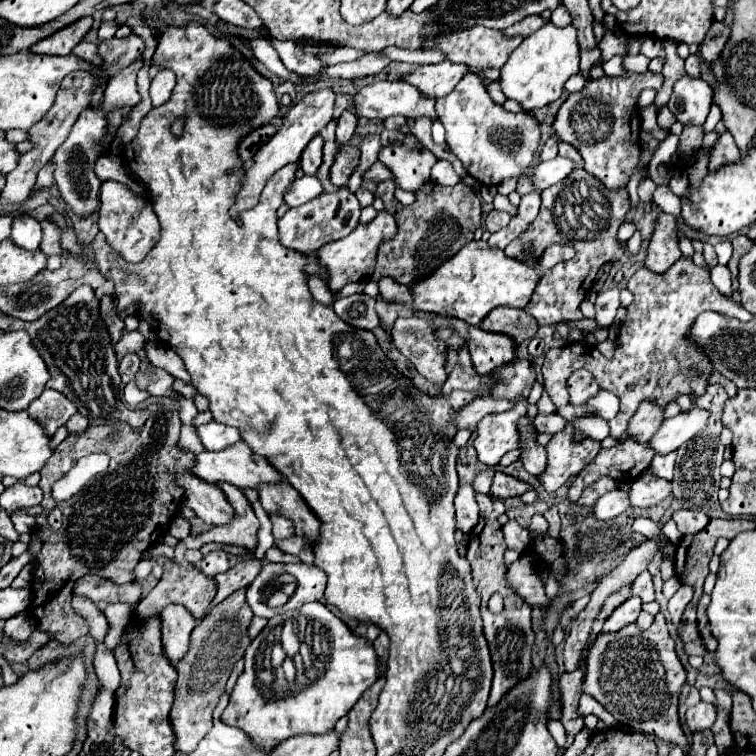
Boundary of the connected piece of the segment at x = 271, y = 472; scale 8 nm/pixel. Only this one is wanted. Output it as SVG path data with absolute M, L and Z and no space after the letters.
M244 442L234 444L232 448L220 450L220 452L208 452L204 450L202 454L196 456L196 476L206 480L206 482L230 482L236 488L260 488L262 484L278 484L284 480L284 476L260 454L254 454L250 446Z

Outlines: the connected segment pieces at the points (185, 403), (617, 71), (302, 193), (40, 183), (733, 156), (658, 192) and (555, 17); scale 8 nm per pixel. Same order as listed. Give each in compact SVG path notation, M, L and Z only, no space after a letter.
M180 398L180 402L178 402L176 406L178 406L178 412L180 412L180 420L182 420L186 426L196 428L196 426L194 426L194 418L196 418L198 410L196 410L194 402L192 402L192 400L186 400L186 398Z
M614 56L607 62L604 61L601 66L604 70L605 75L618 77L624 74L625 68L622 62L623 62L623 58L620 56Z
M302 176L294 180L294 184L284 194L284 198L286 198L286 204L294 208L294 206L314 200L320 194L322 194L322 182L316 176Z
M46 164L46 166L40 170L40 174L38 174L38 180L36 180L34 190L44 190L44 188L48 188L48 186L52 186L52 184L54 184L54 180L52 180L52 164Z
M726 130L716 144L710 148L710 162L708 162L708 172L720 170L724 164L732 164L740 160L740 152L736 148L736 142L732 140L732 134Z
M657 186L653 194L653 202L668 214L678 218L681 213L682 198L672 193L668 186Z
M558 6L558 8L552 12L552 24L554 24L554 26L568 26L568 24L570 24L570 12L568 12L568 8Z

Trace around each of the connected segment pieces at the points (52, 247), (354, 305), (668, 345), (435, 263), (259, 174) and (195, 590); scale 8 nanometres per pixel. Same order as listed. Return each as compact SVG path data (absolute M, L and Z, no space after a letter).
M44 218L44 220L42 220L42 232L44 232L44 234L42 234L40 250L42 250L46 256L52 256L52 254L62 256L62 258L70 256L70 252L60 246L60 232L62 232L60 226L56 226L50 218Z
M352 294L348 298L340 298L332 304L332 308L336 310L336 314L346 320L348 324L352 324L354 328L364 328L364 330L374 330L380 320L374 312L374 304L376 298L366 296L366 294Z
M680 256L680 260L676 260L672 268L662 274L640 268L630 278L628 290L634 294L634 302L628 306L628 316L620 326L616 354L612 360L584 356L584 342L576 342L548 350L542 364L544 386L556 408L568 404L566 380L578 368L590 370L594 378L598 378L596 382L602 390L620 396L620 412L608 422L612 438L624 438L630 416L644 398L660 400L666 406L678 394L690 394L692 390L698 396L704 394L706 380L712 374L712 364L708 364L708 358L700 348L686 340L688 330L698 314L706 310L718 310L742 322L752 318L742 304L734 302L732 296L724 296L716 290L710 280L710 272L704 266L696 266L692 258L684 256Z
M430 180L414 192L416 200L412 206L400 204L394 196L394 190L394 182L380 182L374 192L384 202L384 210L396 218L398 234L394 236L394 240L380 246L378 264L372 274L372 280L378 282L380 278L390 276L400 284L410 286L428 278L434 268L444 264L462 246L474 240L474 232L482 224L482 210L478 194L464 182L458 182L456 186L442 186Z
M332 86L314 90L310 94L306 94L296 106L292 106L288 110L288 114L282 118L282 128L276 132L276 136L272 136L272 140L268 140L268 144L264 144L264 148L260 148L260 152L254 156L254 166L250 170L246 170L246 178L244 178L244 188L240 192L240 196L236 198L236 204L230 208L230 216L238 218L240 212L250 210L258 204L260 194L264 184L268 182L268 178L280 170L282 166L300 160L302 150L308 146L308 142L312 140L312 136L318 136L320 130L324 130L328 126L328 122L332 120L332 112L334 112L334 100L336 100L336 92L332 90Z
M166 564L158 586L146 598L140 600L140 604L136 608L136 620L150 620L154 616L160 616L162 608L166 608L168 604L182 604L184 608L190 610L190 614L196 620L202 620L204 612L210 606L210 602L214 600L214 596L216 596L216 582L212 578L204 576L200 570L196 570L192 566L182 566L182 564L170 566L170 564Z

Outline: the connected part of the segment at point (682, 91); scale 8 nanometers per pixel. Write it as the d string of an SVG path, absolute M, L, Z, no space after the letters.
M684 76L674 84L674 92L668 100L668 108L682 124L704 124L710 104L712 104L712 86L702 78Z

